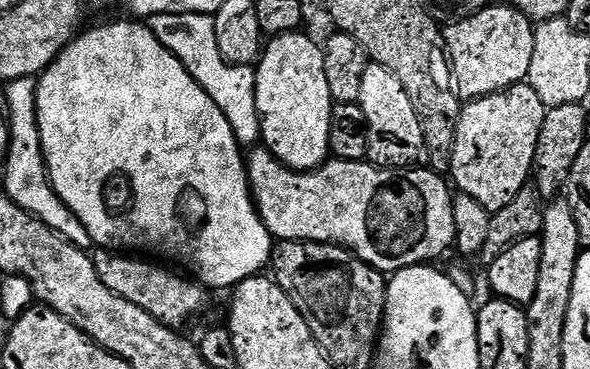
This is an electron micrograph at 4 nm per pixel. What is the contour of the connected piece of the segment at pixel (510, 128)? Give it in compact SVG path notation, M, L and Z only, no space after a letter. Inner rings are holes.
M526 82L514 84L505 92L494 92L491 96L480 96L477 100L464 103L455 121L455 141L449 153L449 176L455 179L458 191L485 206L485 210L492 214L509 206L509 202L513 202L513 198L528 187L532 179L537 138L541 134L541 122L545 122L547 109Z

